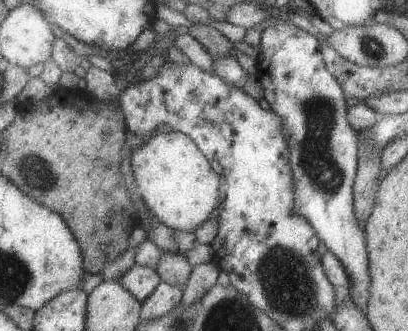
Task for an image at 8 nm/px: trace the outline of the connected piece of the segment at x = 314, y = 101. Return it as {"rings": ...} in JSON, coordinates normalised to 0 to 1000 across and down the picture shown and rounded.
{"rings":[[[689,63],[647,94],[632,236],[645,242],[664,332],[684,344],[711,414],[725,553],[723,644],[750,656],[775,707],[841,785],[863,870],[860,903],[897,949],[907,798],[895,695],[873,665],[868,547],[877,514],[877,399],[853,363],[850,290],[801,196],[787,121],[762,97]]]}

